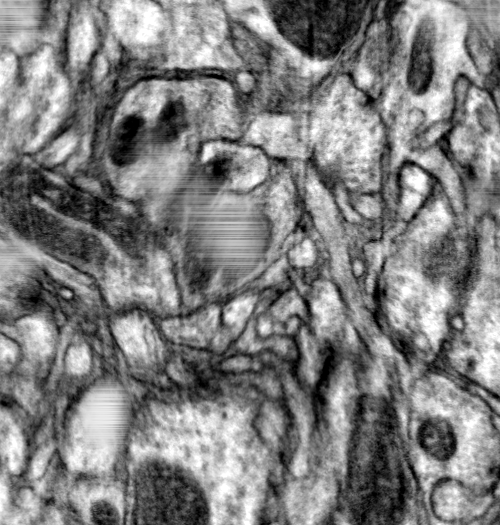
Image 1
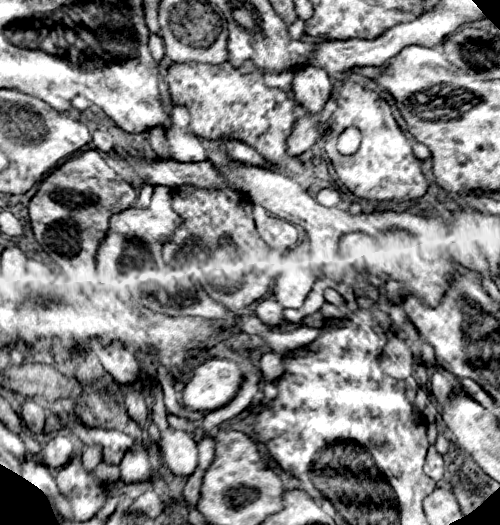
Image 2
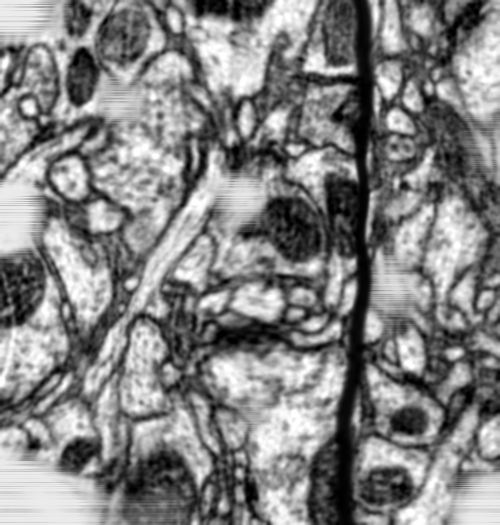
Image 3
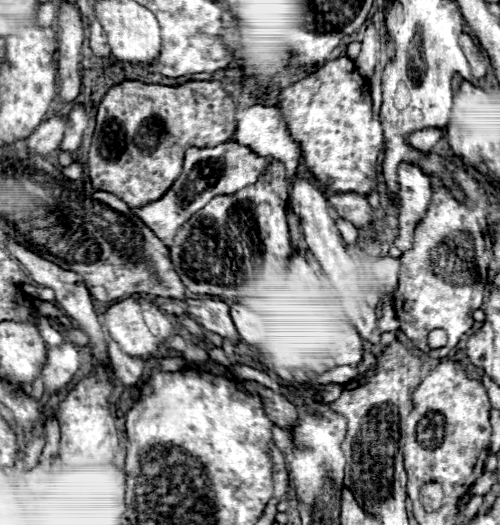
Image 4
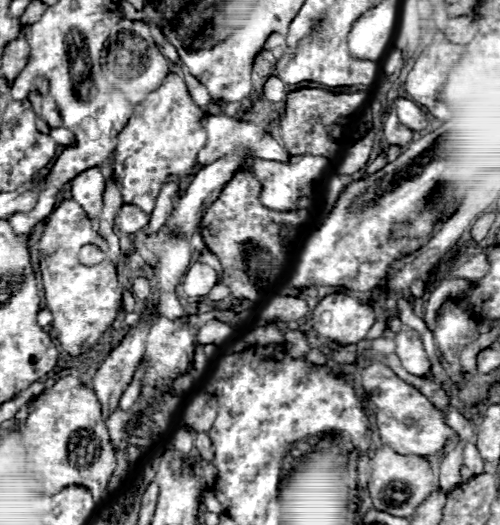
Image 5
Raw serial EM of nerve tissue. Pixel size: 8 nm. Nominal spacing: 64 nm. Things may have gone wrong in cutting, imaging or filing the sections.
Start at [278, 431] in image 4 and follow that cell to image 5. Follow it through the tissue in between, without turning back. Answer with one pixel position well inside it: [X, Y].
[202, 442]

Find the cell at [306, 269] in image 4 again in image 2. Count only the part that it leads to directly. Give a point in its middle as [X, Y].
[281, 234]

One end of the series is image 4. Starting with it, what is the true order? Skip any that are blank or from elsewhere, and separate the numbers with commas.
4, 1, 5, 2, 3

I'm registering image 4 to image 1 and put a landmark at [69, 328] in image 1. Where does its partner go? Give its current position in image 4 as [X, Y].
[51, 330]

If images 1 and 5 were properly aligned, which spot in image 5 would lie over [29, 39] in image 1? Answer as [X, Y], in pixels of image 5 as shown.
[458, 26]

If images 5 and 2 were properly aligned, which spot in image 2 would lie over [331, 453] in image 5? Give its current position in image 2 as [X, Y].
[333, 473]

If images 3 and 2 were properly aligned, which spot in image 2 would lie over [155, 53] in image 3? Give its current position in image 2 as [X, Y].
[187, 57]

